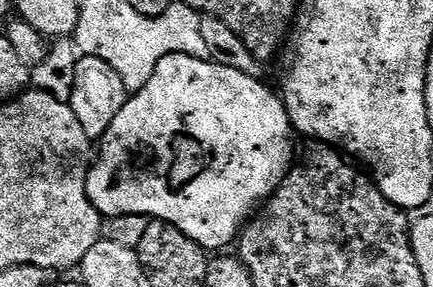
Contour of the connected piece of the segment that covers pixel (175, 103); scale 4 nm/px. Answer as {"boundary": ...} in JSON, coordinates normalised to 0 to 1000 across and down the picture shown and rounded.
{"boundary":[[[425,188],[381,195],[363,223],[353,265],[344,265],[335,307],[309,317],[279,376],[279,390],[261,404],[261,432],[252,432],[252,446],[226,498],[224,533],[201,599],[201,690],[210,718],[224,725],[224,739],[240,760],[314,746],[360,774],[388,774],[393,787],[409,791],[436,836],[446,836],[478,878],[513,875],[506,868],[529,854],[531,843],[536,854],[550,833],[566,777],[591,742],[594,721],[626,686],[628,669],[654,634],[654,610],[684,561],[684,470],[677,463],[663,383],[654,373],[651,338],[633,310],[628,314],[607,289],[607,279],[575,268],[543,237],[515,233],[478,202],[448,202]]]}

